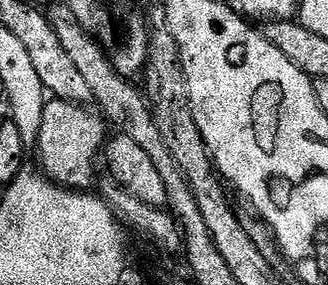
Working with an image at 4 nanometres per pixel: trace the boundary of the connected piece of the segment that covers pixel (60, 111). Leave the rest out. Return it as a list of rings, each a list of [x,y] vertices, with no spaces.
[[[48,99],[43,105],[41,130],[33,140],[33,148],[39,151],[39,164],[44,177],[52,185],[72,190],[87,190],[95,180],[95,159],[100,159],[109,139],[109,124],[102,115],[91,113],[90,107],[70,104],[67,100]]]

